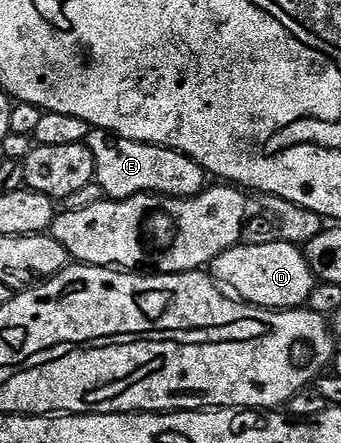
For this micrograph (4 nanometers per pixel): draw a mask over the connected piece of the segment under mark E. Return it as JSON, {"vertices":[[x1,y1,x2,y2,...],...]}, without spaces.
{"vertices":[[89,129,86,145,94,156,95,182,109,199,133,198,136,194,159,194,170,198,193,198,205,189,206,172,192,158,165,146,151,146,119,138,109,130]]}

